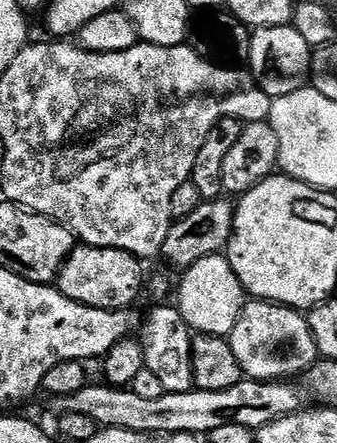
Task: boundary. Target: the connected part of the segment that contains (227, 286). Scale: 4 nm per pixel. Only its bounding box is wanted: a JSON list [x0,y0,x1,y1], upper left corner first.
[176,253,248,338]

